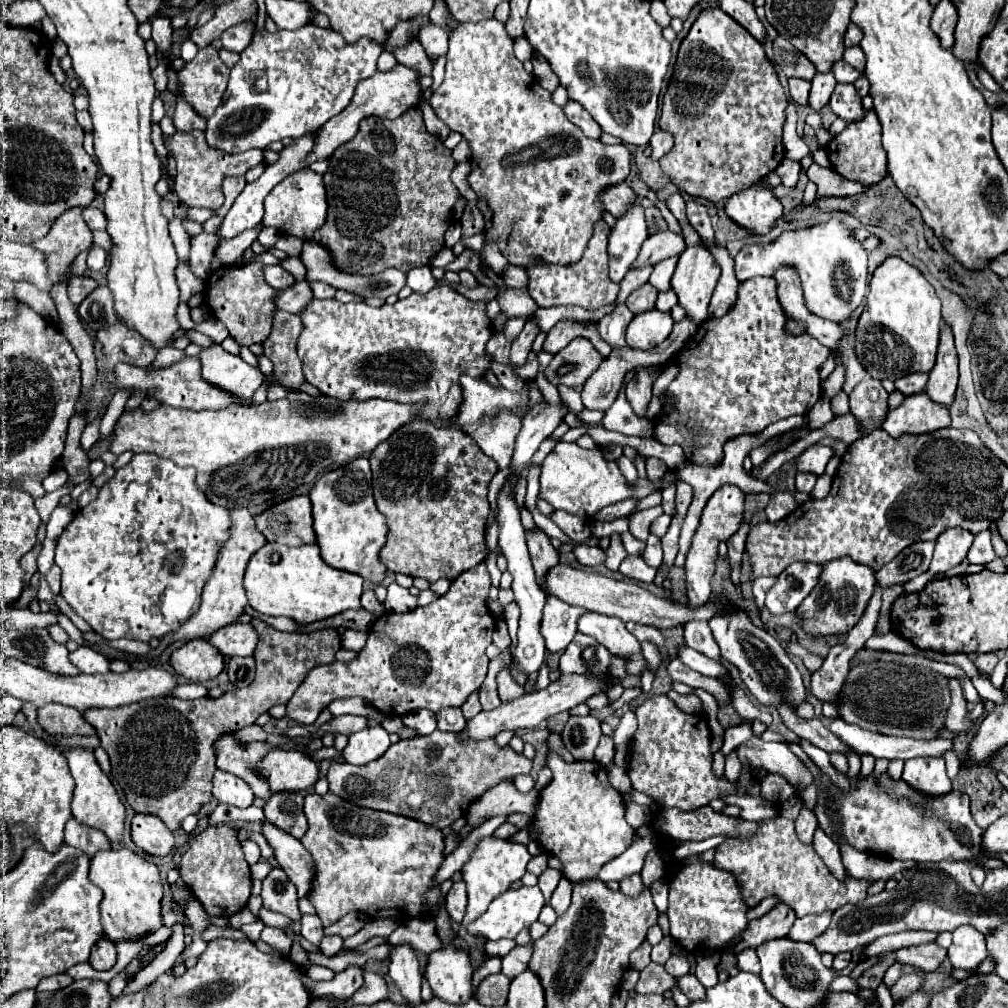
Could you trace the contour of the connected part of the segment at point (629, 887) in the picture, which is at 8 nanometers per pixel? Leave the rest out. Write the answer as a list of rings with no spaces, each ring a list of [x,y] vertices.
[[[640,875],[626,877],[624,881],[620,881],[620,891],[622,891],[624,895],[636,897],[636,895],[640,895],[640,891],[642,891],[642,889],[644,889],[644,887],[642,887],[642,881],[640,881]]]

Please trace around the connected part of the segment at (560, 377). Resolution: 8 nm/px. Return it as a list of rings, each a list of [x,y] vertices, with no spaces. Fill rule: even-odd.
[[[574,339],[554,355],[552,363],[544,369],[544,377],[554,387],[566,385],[580,391],[586,377],[590,377],[590,373],[598,369],[600,359],[602,355],[594,349],[594,345],[590,345],[586,339]]]

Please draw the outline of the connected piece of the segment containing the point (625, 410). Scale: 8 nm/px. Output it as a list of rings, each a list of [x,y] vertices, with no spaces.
[[[624,389],[618,395],[618,399],[614,401],[612,409],[604,413],[600,425],[608,431],[618,431],[622,435],[640,435],[640,437],[652,437],[652,423],[648,419],[640,419],[636,417],[636,413],[632,411],[630,403],[626,401]]]

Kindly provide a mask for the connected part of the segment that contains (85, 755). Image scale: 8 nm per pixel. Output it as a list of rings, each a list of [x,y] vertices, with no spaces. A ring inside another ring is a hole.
[[[74,749],[70,753],[66,753],[66,761],[70,767],[70,773],[76,781],[76,789],[74,789],[74,799],[72,799],[72,817],[88,827],[100,829],[102,833],[106,833],[106,837],[110,841],[120,841],[122,833],[124,833],[124,805],[114,789],[114,785],[110,783],[108,775],[102,773],[102,769],[98,767],[98,763],[94,761],[92,751],[86,749]]]

